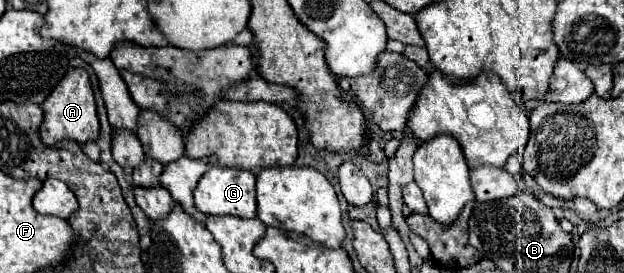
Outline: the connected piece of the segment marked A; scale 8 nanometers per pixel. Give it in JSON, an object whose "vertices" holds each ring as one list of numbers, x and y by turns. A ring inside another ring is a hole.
{"vertices":[[84,68,70,70,58,82,56,90,52,90,52,94,46,98,42,110,44,110,44,124,40,128,40,134,42,134,42,142,50,148,56,148,64,140,74,140,78,144,86,144,86,142,96,140,100,134,96,100,94,100,88,72]]}

